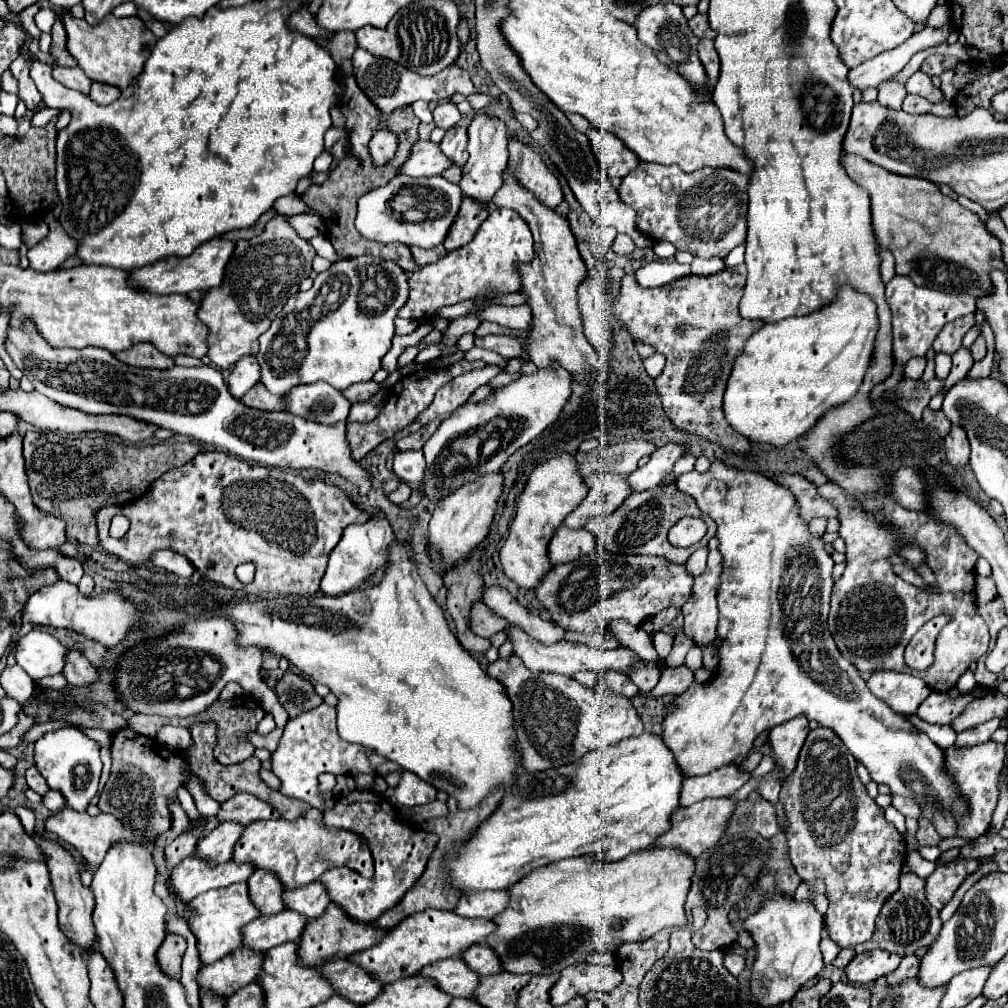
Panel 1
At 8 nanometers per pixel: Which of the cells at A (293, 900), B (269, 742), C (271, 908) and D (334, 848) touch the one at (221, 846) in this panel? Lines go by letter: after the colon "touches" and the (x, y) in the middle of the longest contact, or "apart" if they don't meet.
A: apart
B: apart
C: apart
D: touches (235, 842)

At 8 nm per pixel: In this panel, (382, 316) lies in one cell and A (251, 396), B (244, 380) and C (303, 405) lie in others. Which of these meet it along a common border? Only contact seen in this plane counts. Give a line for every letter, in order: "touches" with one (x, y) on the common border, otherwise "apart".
A: touches (269, 390)
B: touches (258, 366)
C: touches (314, 383)

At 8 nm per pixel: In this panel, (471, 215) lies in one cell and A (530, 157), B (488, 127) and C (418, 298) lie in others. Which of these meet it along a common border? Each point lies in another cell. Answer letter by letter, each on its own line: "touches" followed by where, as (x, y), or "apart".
A: apart
B: touches (477, 202)
C: touches (472, 237)

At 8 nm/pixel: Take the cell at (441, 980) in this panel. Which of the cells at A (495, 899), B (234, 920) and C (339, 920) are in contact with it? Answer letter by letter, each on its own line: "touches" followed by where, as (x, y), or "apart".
A: apart
B: apart
C: apart

